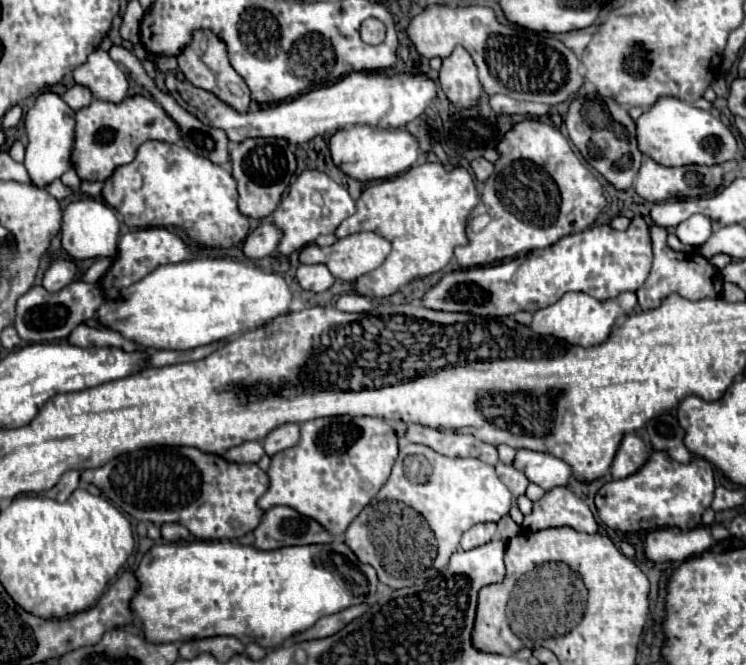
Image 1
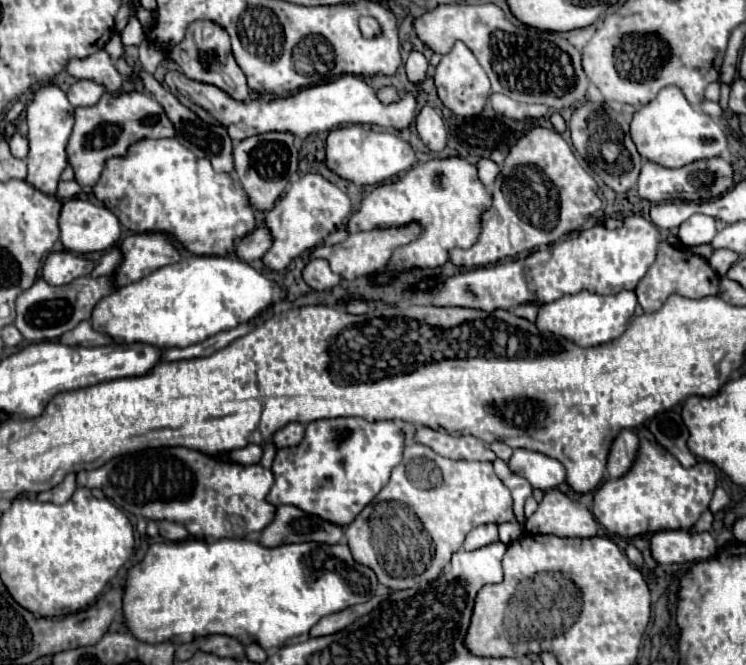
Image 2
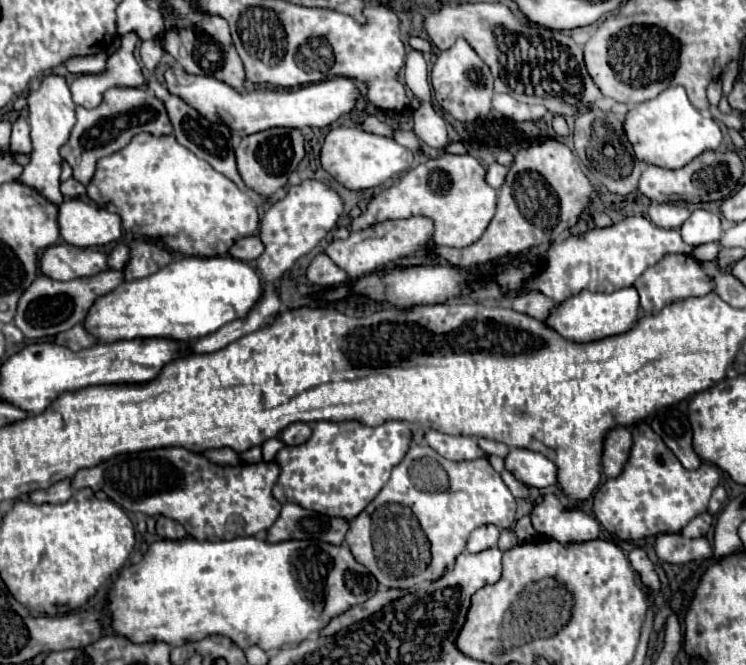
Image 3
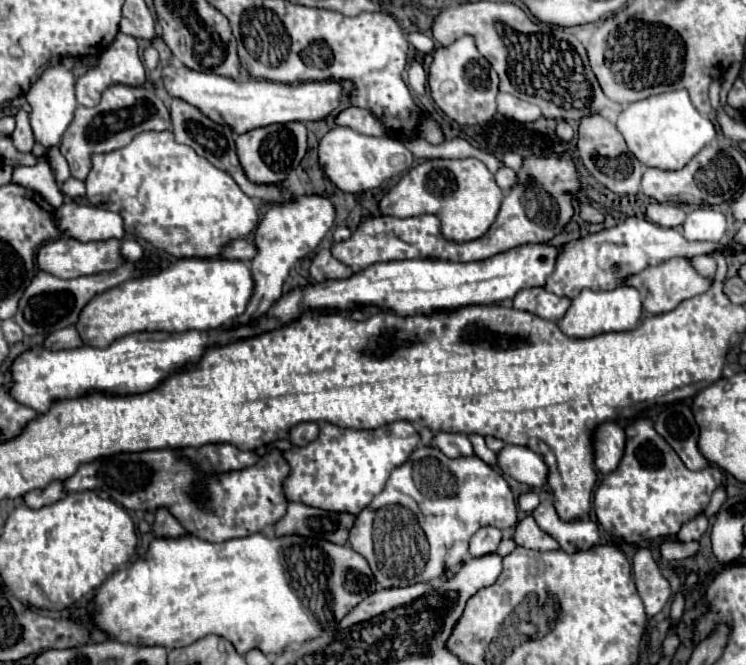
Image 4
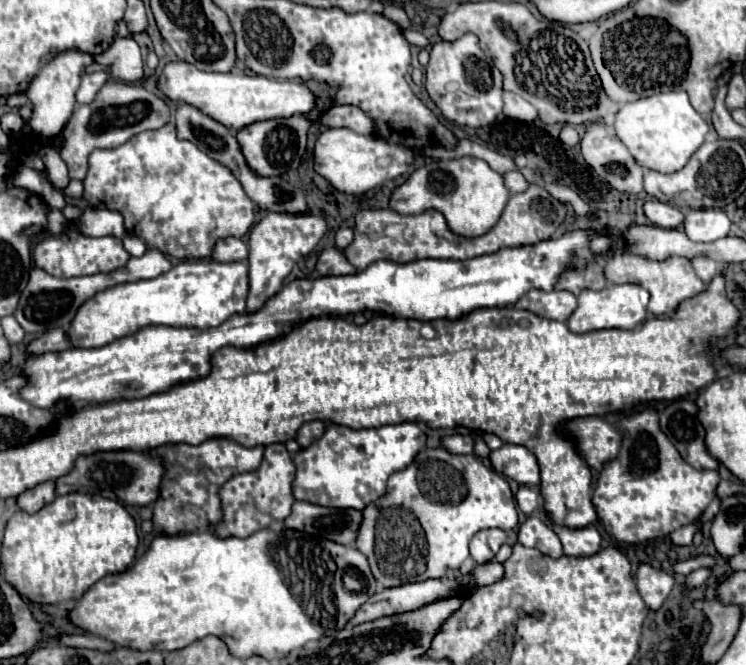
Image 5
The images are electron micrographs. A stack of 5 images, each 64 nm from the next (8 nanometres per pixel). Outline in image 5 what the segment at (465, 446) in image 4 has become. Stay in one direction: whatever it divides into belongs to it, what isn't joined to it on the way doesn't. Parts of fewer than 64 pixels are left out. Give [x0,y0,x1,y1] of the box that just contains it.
[442,434,474,454]

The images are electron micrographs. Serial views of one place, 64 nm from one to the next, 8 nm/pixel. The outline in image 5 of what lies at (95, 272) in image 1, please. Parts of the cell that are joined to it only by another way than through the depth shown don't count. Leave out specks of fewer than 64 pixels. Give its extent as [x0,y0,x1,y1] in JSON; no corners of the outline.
[122,236,146,256]

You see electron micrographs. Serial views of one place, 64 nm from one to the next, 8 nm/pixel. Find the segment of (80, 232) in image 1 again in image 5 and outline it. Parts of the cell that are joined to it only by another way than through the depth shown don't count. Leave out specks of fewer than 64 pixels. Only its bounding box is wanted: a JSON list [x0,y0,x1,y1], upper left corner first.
[76,208,126,238]

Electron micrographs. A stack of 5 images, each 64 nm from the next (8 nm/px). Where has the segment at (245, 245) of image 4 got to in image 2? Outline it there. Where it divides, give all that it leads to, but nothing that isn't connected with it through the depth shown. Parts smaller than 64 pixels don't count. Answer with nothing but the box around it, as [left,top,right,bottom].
[236,224,272,262]

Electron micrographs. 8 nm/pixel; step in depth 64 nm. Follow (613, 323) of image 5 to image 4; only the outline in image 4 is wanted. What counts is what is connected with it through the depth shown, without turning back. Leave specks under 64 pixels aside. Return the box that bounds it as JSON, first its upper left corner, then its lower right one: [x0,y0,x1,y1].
[556,286,642,338]

